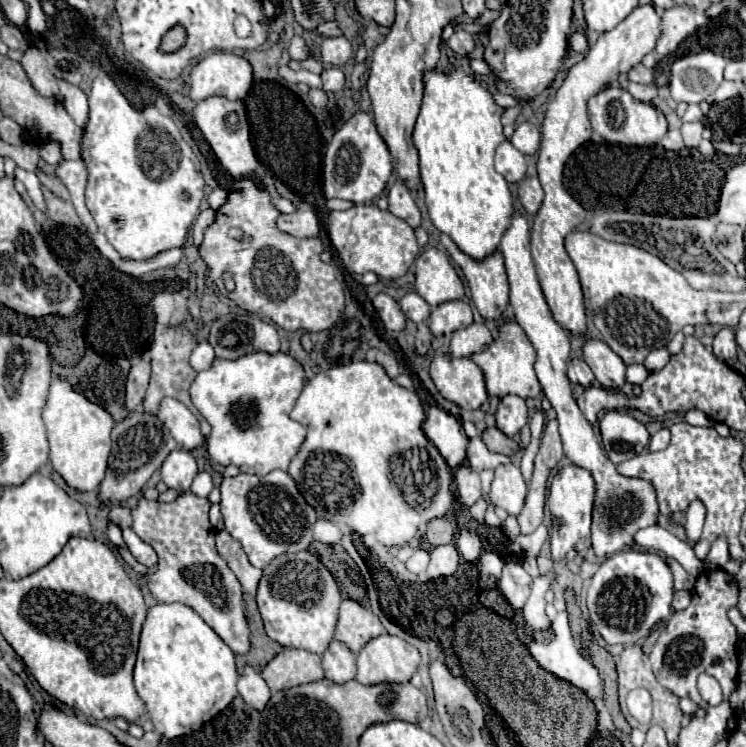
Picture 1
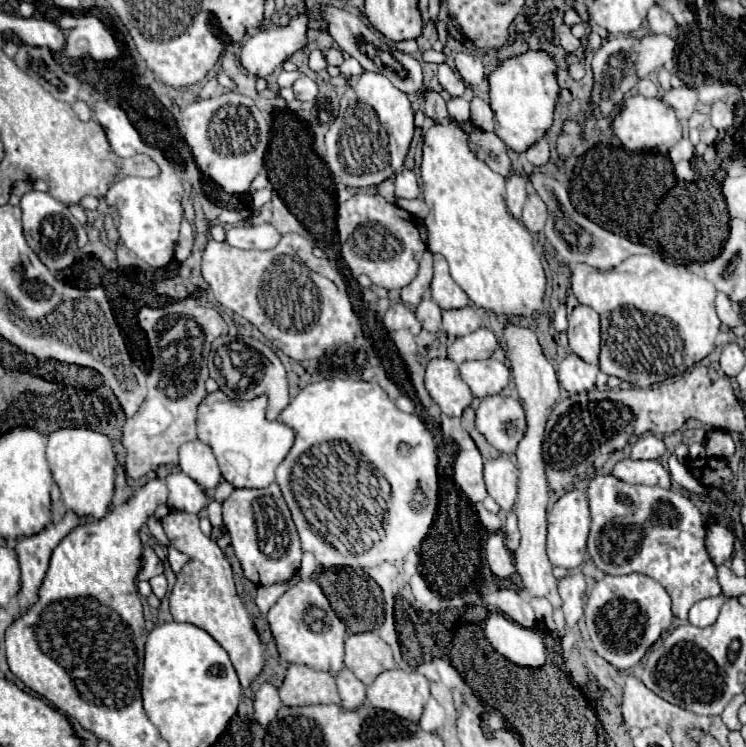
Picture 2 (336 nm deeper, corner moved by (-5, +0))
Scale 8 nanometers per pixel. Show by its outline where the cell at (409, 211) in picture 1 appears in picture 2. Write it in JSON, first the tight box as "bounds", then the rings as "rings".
{"bounds":[395,170,419,198],"rings":[[[401,170],[395,178],[395,196],[399,198],[419,198],[419,184],[413,170]]]}

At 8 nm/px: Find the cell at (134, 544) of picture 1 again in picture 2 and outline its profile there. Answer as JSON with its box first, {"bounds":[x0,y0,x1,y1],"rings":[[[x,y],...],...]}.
{"bounds":[149,574,167,600],"rings":[[[163,574],[161,576],[155,576],[155,578],[149,580],[149,584],[153,588],[153,594],[161,600],[165,596],[165,592],[167,592],[167,580],[165,580],[165,576]]]}

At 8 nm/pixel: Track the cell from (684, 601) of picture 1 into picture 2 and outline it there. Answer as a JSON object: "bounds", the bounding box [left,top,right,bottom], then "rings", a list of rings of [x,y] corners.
{"bounds":[689,596,725,628],"rings":[[[715,596],[715,598],[705,598],[701,602],[697,602],[691,610],[689,610],[689,622],[693,626],[699,626],[699,628],[705,628],[705,626],[711,626],[717,616],[719,616],[719,610],[723,606],[723,600],[725,596]]]}

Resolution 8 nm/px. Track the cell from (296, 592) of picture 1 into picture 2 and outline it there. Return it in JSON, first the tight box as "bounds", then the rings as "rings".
{"bounds":[267,580,347,676],"rings":[[[299,580],[295,586],[287,588],[279,602],[269,610],[267,620],[277,642],[279,656],[285,662],[305,664],[333,676],[343,668],[343,642],[347,636],[345,624],[337,618],[317,582]]]}

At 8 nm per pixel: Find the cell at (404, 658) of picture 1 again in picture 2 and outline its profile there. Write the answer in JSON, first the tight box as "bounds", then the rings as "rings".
{"bounds":[367,670,429,724],"rings":[[[387,670],[367,686],[367,700],[373,708],[393,712],[419,724],[423,708],[429,700],[429,682],[417,672]]]}

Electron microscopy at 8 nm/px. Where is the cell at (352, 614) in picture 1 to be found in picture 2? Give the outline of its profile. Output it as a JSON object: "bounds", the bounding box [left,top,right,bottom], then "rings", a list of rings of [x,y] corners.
{"bounds":[345,632,395,684],"rings":[[[363,632],[345,640],[345,666],[363,684],[371,684],[379,672],[395,668],[395,662],[389,644],[377,632]]]}

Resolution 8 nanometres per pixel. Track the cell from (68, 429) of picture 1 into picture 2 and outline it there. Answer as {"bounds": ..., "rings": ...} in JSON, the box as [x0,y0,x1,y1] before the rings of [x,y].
{"bounds":[47,428,117,520],"rings":[[[61,428],[49,434],[47,442],[47,462],[53,472],[53,480],[61,490],[63,504],[69,512],[79,518],[101,520],[111,510],[111,500],[115,494],[115,468],[117,460],[113,454],[113,444],[105,434],[87,428]]]}

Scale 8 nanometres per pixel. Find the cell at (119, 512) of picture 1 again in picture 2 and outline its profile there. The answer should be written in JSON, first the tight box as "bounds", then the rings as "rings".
{"bounds":[139,546,163,580],"rings":[[[145,546],[143,548],[143,568],[139,572],[139,580],[151,580],[153,576],[163,574],[163,562],[157,558],[157,554],[153,552],[153,548]]]}

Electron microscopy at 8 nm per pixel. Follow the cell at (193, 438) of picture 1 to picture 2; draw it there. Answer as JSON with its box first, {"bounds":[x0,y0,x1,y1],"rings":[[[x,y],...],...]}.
{"bounds":[179,440,221,490],"rings":[[[193,440],[193,442],[187,442],[181,446],[179,466],[203,490],[217,488],[221,482],[221,472],[219,472],[219,466],[217,466],[217,460],[215,460],[211,448],[201,444],[199,440]]]}

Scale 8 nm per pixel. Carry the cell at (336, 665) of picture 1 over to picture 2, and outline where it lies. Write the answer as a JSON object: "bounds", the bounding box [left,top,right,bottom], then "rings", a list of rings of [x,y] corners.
{"bounds":[337,668,367,710],"rings":[[[343,668],[337,676],[337,686],[339,686],[339,694],[341,694],[341,706],[351,710],[351,708],[359,708],[361,704],[367,702],[367,694],[365,694],[365,684],[361,680],[355,678],[355,674],[347,668]]]}

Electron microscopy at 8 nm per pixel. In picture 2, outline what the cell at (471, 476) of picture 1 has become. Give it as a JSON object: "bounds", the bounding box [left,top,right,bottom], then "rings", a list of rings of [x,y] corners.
{"bounds":[453,434,487,504],"rings":[[[469,434],[461,436],[461,440],[457,442],[459,442],[459,454],[453,466],[455,482],[473,504],[483,502],[487,496],[485,482],[483,482],[483,458]]]}

